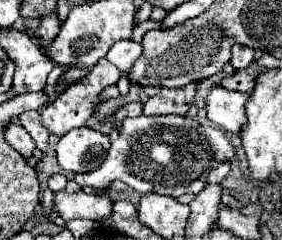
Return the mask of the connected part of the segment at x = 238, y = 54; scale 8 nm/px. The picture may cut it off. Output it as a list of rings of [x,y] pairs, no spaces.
[[[235,44],[235,46],[233,46],[231,66],[233,66],[235,70],[247,68],[253,60],[255,60],[255,50],[253,50],[253,48],[247,48],[247,46],[243,46],[243,44]]]

